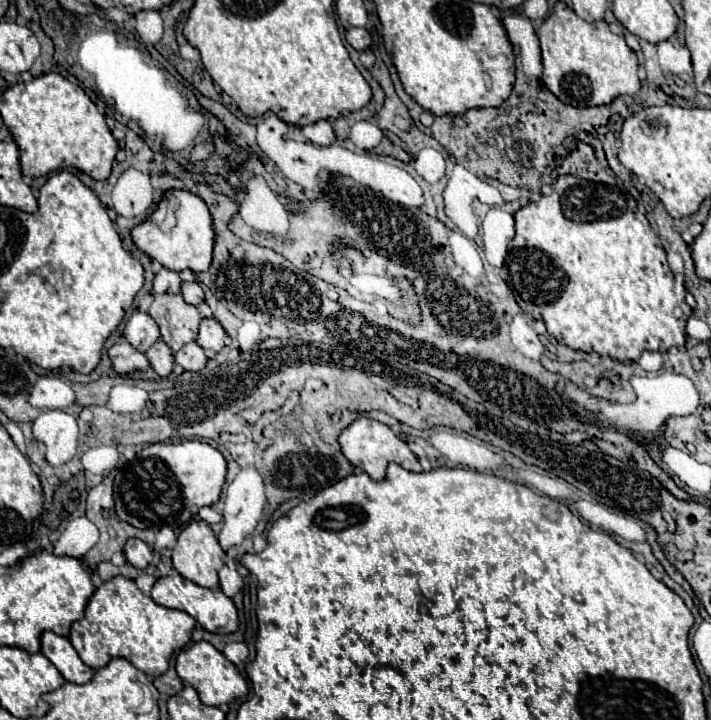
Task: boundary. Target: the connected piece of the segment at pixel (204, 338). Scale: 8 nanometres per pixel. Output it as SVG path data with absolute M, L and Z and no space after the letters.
M204 318L202 320L198 336L196 336L196 342L204 350L218 352L224 346L224 338L226 338L226 332L224 332L224 328L214 318Z

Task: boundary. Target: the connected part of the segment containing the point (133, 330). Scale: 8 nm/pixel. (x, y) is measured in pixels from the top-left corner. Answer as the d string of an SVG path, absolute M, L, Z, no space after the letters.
M134 312L126 326L124 326L124 338L138 350L138 352L146 352L158 338L160 338L160 332L158 332L158 326L156 322L144 314L144 312Z

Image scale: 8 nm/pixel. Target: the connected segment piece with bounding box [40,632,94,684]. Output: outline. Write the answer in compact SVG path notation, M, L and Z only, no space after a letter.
M44 632L40 642L42 642L42 654L58 668L64 680L74 684L86 684L92 678L94 670L80 660L68 638L58 636L54 632Z

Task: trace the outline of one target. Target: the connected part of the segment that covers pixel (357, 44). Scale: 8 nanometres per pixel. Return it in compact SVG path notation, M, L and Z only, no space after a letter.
M348 28L346 30L346 40L358 52L362 52L364 48L370 48L370 44L372 44L370 34L368 34L366 28Z

